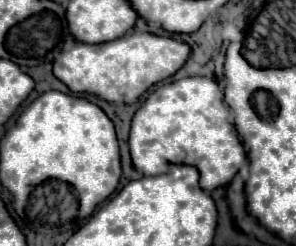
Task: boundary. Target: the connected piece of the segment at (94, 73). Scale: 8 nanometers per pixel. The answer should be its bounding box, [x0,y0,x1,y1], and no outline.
[52,33,190,105]

